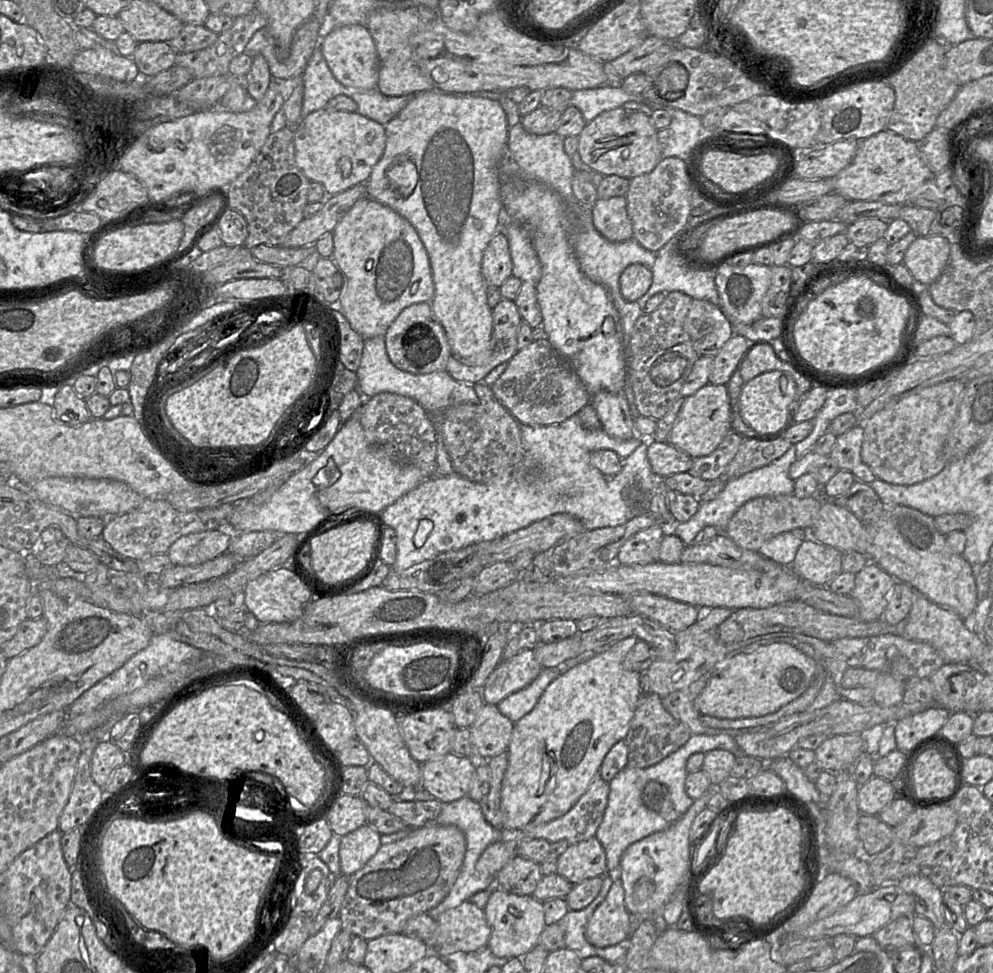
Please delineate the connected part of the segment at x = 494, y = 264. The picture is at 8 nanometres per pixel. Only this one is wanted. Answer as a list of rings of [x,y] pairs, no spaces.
[[[498,231],[484,250],[482,275],[488,286],[499,288],[512,276],[512,260],[508,239]]]

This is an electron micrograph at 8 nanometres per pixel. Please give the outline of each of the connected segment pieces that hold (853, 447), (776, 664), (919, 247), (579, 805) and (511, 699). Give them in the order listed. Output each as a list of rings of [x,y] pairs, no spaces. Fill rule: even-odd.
[[[855,425],[837,437],[829,456],[835,460],[839,469],[850,471],[857,481],[870,484],[876,477],[861,459],[863,437],[863,426]]]
[[[772,644],[741,654],[725,669],[710,671],[710,679],[695,700],[700,715],[719,719],[761,717],[778,711],[801,696],[812,684],[817,671],[815,661],[791,644]]]
[[[917,237],[906,250],[902,263],[915,280],[931,285],[946,267],[950,250],[950,241],[945,237]]]
[[[595,774],[587,790],[563,816],[526,829],[523,838],[544,839],[550,843],[566,840],[570,845],[595,836],[608,803],[609,784]]]
[[[543,668],[537,678],[525,688],[514,692],[497,704],[502,715],[513,723],[528,714],[537,704],[547,686],[558,676],[557,668]]]

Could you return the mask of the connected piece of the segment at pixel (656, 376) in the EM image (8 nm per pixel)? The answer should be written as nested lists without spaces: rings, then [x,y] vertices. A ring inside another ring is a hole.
[[[669,292],[653,312],[642,314],[633,327],[628,370],[635,405],[640,416],[661,419],[681,397],[682,386],[700,357],[684,330],[684,320],[692,300],[685,293]]]

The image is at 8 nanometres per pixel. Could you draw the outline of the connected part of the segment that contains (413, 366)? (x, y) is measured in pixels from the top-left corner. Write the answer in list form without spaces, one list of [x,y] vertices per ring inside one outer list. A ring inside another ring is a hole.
[[[428,302],[412,304],[403,309],[387,329],[384,339],[386,352],[392,364],[412,374],[445,371],[448,359],[452,355],[445,330]]]

